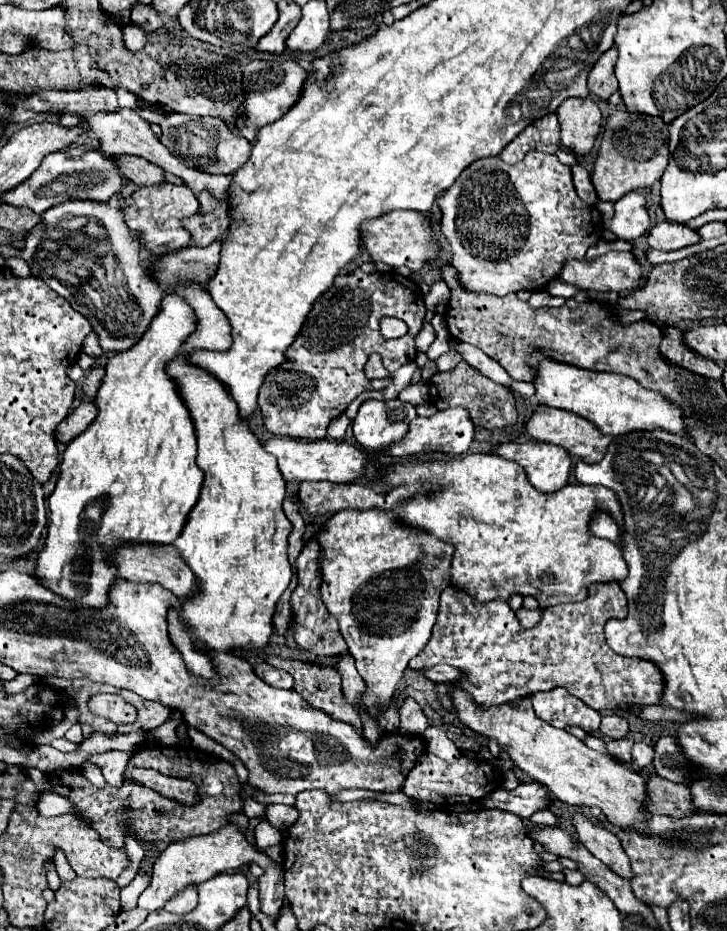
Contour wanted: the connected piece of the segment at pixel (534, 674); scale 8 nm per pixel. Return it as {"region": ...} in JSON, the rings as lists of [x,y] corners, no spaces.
{"region":[[[618,582],[592,584],[588,586],[588,596],[582,602],[544,608],[542,620],[534,628],[526,630],[520,626],[508,602],[494,600],[488,604],[478,604],[464,590],[448,586],[446,590],[442,590],[442,596],[440,596],[440,610],[438,610],[438,620],[432,630],[432,638],[422,650],[422,654],[410,660],[410,666],[450,664],[450,666],[460,668],[464,672],[464,680],[462,680],[464,690],[472,694],[474,700],[482,708],[514,702],[518,698],[532,696],[540,690],[552,690],[552,688],[566,688],[572,696],[580,698],[594,710],[614,710],[622,704],[642,704],[642,706],[658,704],[662,688],[664,688],[660,670],[656,670],[656,666],[648,660],[618,656],[606,644],[604,624],[610,618],[626,618],[626,614],[628,614],[626,596],[622,588],[618,586]]]}

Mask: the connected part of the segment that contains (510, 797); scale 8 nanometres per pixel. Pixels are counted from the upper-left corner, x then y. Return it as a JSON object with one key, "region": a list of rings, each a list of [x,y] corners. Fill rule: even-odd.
{"region":[[[538,782],[520,784],[514,790],[498,788],[482,800],[484,808],[500,808],[520,818],[530,818],[536,810],[548,808],[548,794],[546,788]]]}

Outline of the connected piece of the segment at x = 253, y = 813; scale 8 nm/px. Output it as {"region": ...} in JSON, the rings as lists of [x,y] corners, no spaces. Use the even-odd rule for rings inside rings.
{"region":[[[242,790],[242,794],[246,796],[246,816],[250,818],[250,820],[254,820],[254,818],[260,818],[262,820],[262,816],[264,816],[264,806],[262,804],[258,804],[258,802],[254,802],[244,790]]]}

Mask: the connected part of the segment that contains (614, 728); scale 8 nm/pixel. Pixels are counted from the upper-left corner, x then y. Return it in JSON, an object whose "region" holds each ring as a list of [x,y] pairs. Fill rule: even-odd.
{"region":[[[608,714],[602,718],[602,726],[600,726],[600,732],[604,736],[610,736],[614,740],[620,740],[628,734],[628,720],[620,714]]]}

